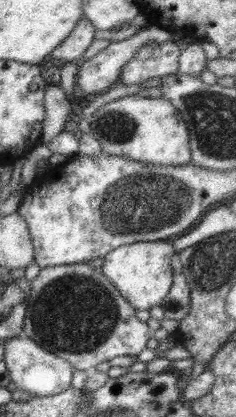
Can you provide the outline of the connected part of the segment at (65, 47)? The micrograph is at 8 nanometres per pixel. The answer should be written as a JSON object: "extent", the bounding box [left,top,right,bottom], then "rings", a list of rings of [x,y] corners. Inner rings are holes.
{"extent":[51,17,95,63],"rings":[[[81,17],[78,23],[75,23],[70,35],[52,50],[51,54],[56,63],[71,63],[72,60],[74,63],[81,62],[81,55],[95,39],[95,30],[87,18]]]}

